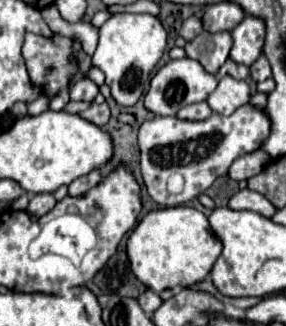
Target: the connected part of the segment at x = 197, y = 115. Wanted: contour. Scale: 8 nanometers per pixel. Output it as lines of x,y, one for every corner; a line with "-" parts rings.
200,101
200,103
194,103
194,105
188,105
184,109
180,109
178,113
178,119
188,119
188,121
204,121
212,115
212,109
208,107
206,101

